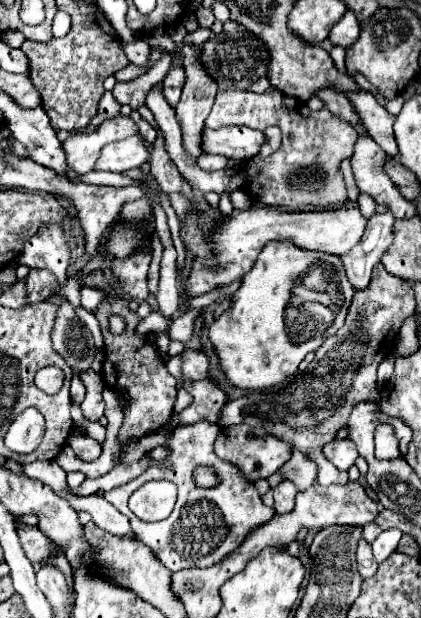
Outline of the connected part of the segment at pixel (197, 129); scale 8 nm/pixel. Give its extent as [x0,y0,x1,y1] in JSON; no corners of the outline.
[176,44,216,160]

